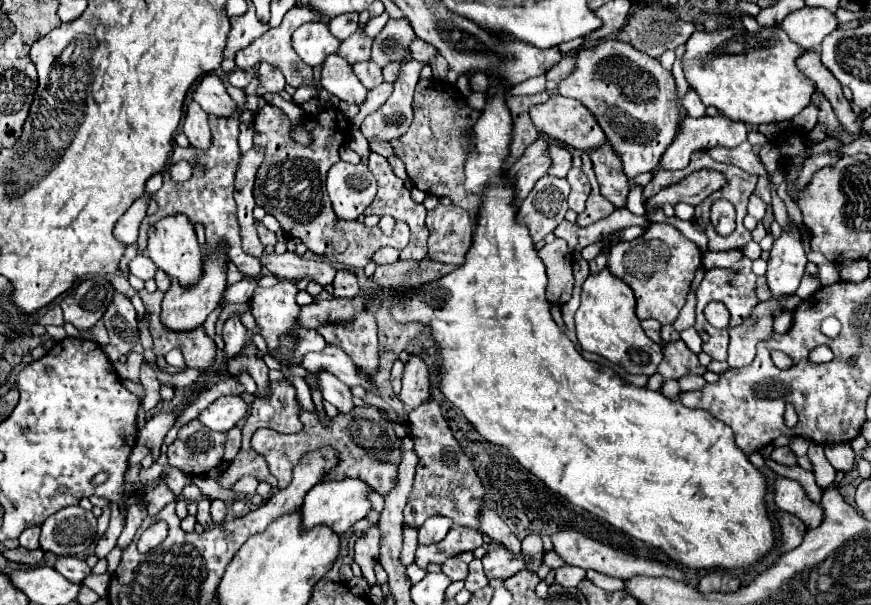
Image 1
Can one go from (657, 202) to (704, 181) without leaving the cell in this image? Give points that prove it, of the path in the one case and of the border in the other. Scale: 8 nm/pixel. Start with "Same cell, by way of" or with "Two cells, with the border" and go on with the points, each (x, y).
Same cell, by way of (680, 189)

